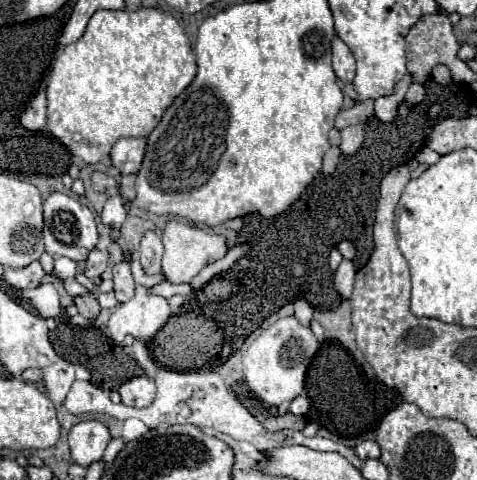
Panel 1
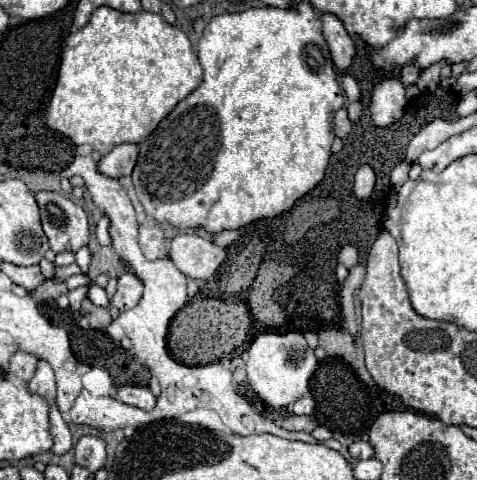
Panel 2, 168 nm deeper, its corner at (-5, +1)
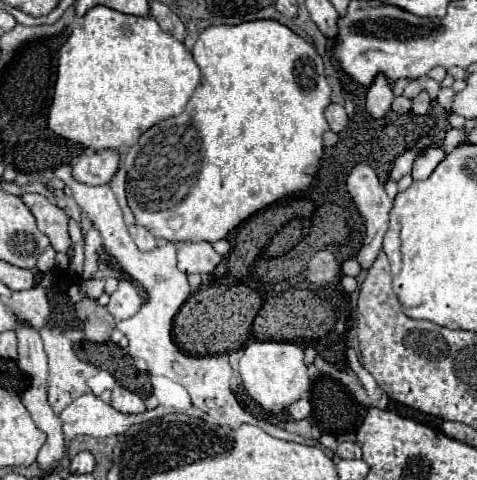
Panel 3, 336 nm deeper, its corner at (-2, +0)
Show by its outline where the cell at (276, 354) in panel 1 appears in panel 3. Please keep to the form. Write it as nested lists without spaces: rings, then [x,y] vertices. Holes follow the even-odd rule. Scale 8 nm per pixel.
[[[280,341],[250,343],[240,359],[240,375],[248,395],[270,413],[280,413],[290,403],[309,397],[310,377],[308,367],[304,363],[304,351],[294,343]]]

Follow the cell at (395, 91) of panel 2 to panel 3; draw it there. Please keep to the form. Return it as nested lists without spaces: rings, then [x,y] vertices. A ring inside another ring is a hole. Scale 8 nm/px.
[[[378,75],[372,83],[372,87],[368,89],[366,95],[366,111],[374,117],[380,119],[390,111],[390,105],[394,101],[394,93],[392,87],[388,83],[388,79],[384,75]]]

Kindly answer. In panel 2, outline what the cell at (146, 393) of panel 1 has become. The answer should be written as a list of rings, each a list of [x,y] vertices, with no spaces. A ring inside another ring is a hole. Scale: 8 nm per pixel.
[[[121,386],[117,390],[117,400],[141,410],[153,410],[155,408],[155,396],[149,388],[143,386]]]

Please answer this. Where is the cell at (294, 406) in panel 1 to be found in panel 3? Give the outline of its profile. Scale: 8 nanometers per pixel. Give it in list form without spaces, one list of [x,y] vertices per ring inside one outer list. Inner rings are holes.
[[[300,399],[300,401],[296,401],[296,403],[292,403],[288,407],[288,413],[294,419],[306,419],[310,415],[310,411],[312,411],[312,407],[310,407],[310,401],[308,399]]]

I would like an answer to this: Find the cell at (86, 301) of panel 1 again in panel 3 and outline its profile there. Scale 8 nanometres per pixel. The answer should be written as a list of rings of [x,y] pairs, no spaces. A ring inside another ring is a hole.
[[[84,297],[76,303],[76,315],[82,321],[86,339],[92,343],[104,343],[110,339],[110,333],[114,329],[114,317],[108,313],[106,307],[98,305],[94,299]]]

